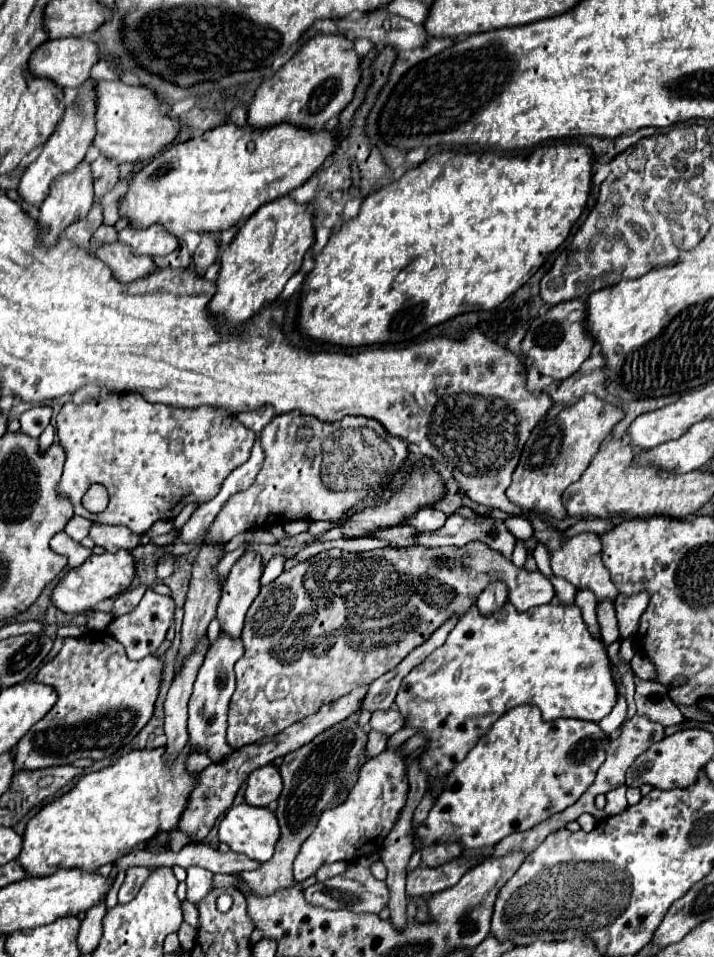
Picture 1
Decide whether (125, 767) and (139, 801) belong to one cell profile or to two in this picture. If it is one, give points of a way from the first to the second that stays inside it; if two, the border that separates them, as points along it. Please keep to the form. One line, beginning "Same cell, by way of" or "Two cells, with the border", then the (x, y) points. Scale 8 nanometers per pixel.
Same cell, by way of (133, 783)

